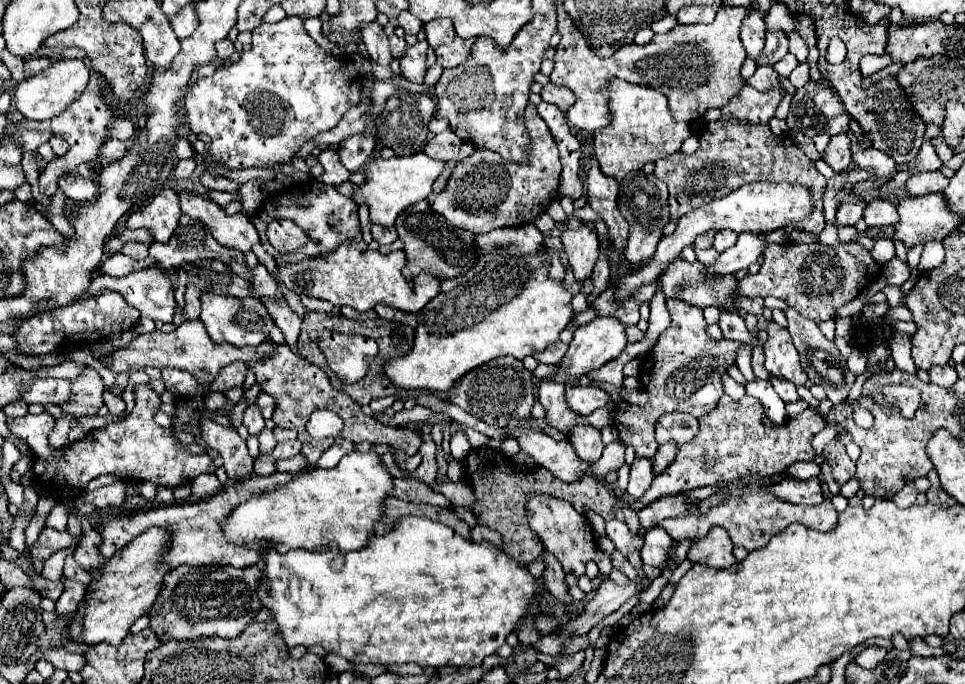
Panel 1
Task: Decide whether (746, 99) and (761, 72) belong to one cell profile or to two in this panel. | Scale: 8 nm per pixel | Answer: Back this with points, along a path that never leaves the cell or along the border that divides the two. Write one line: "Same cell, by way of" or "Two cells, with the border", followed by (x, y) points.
Two cells, with the border (747, 84), (751, 85), (752, 87), (755, 87), (756, 89), (758, 89), (758, 91), (766, 91), (766, 89), (773, 88), (783, 88)

